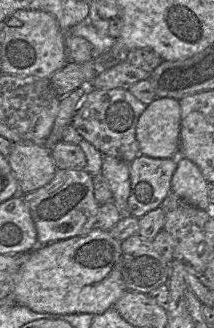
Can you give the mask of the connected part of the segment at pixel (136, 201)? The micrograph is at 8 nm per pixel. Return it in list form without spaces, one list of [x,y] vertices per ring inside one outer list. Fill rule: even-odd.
[[[140,154],[129,163],[131,188],[127,205],[132,216],[139,219],[161,206],[171,192],[177,160]]]

